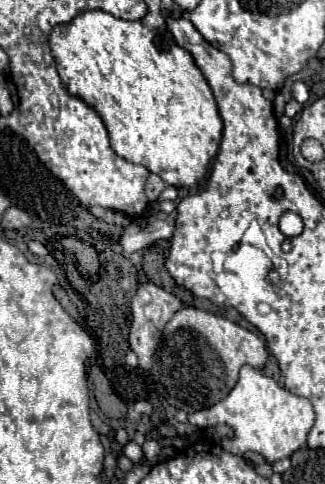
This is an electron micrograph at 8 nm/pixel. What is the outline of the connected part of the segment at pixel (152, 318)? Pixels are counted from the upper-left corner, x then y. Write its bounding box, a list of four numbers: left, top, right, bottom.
[129,282,183,371]

